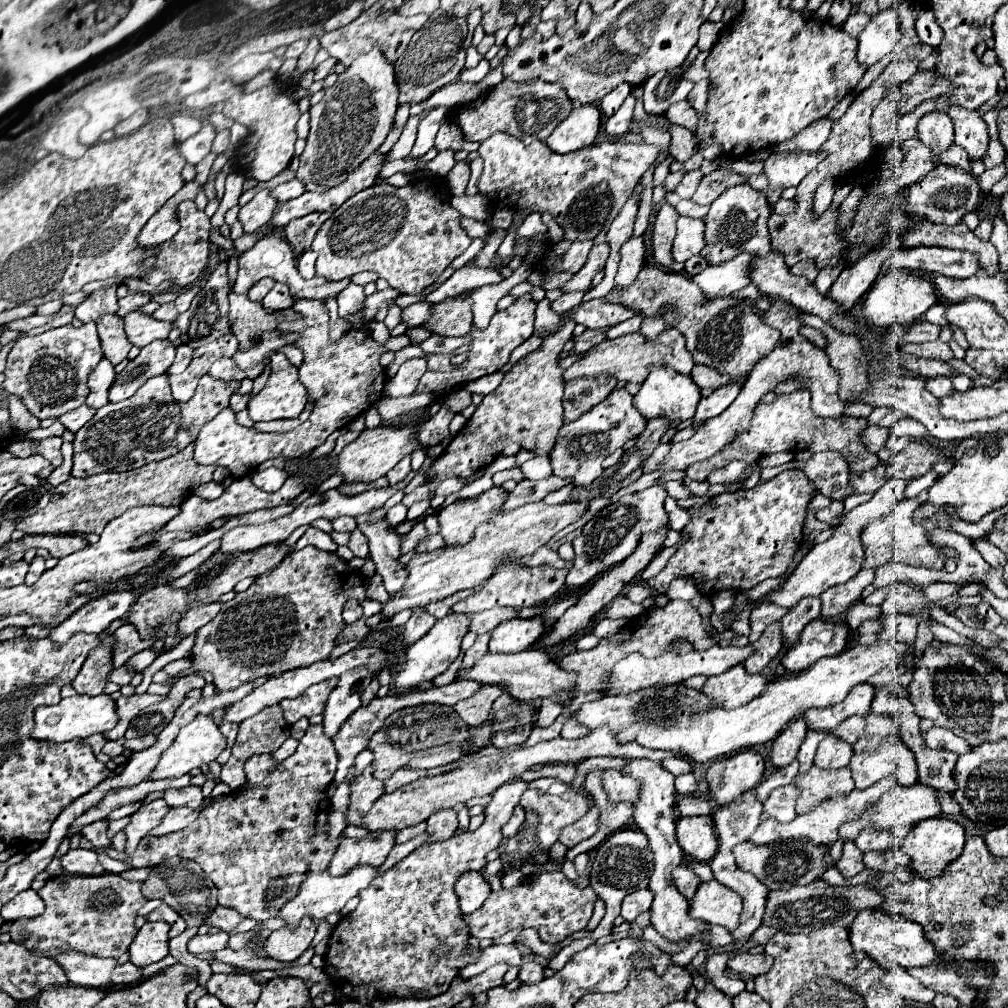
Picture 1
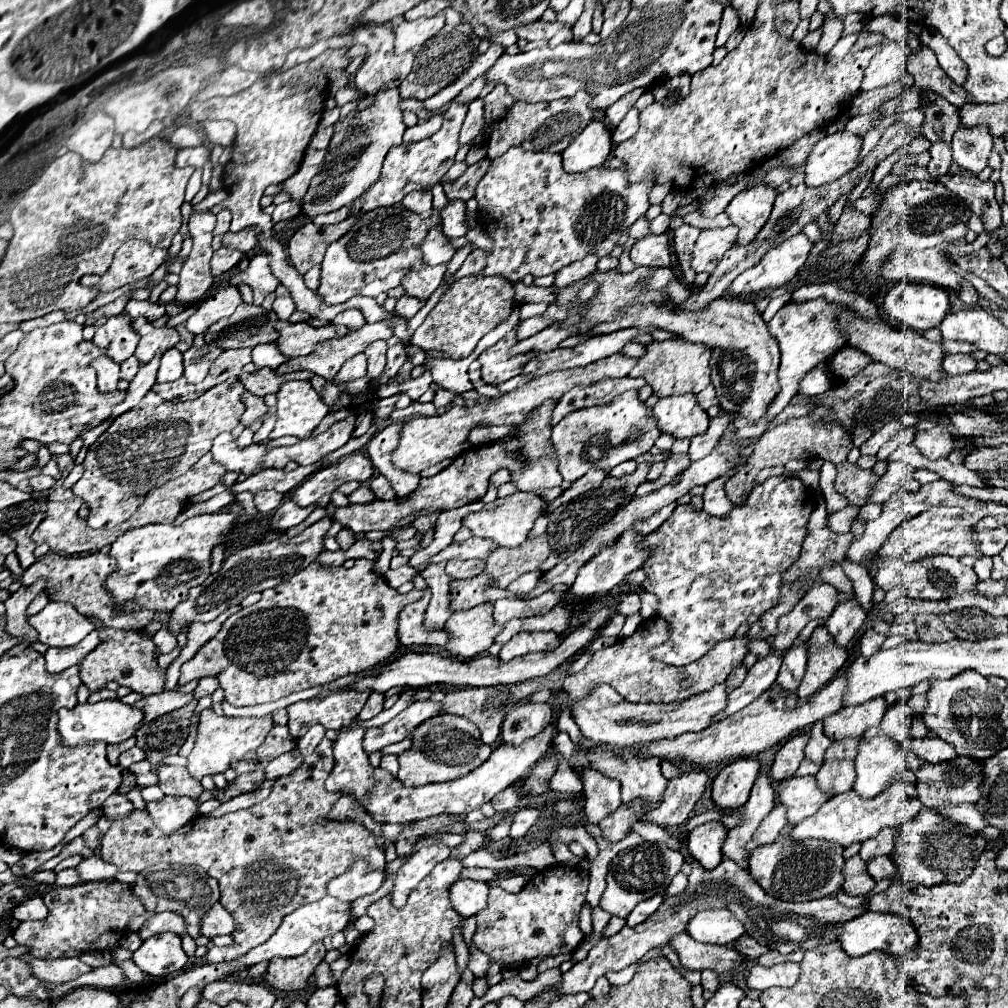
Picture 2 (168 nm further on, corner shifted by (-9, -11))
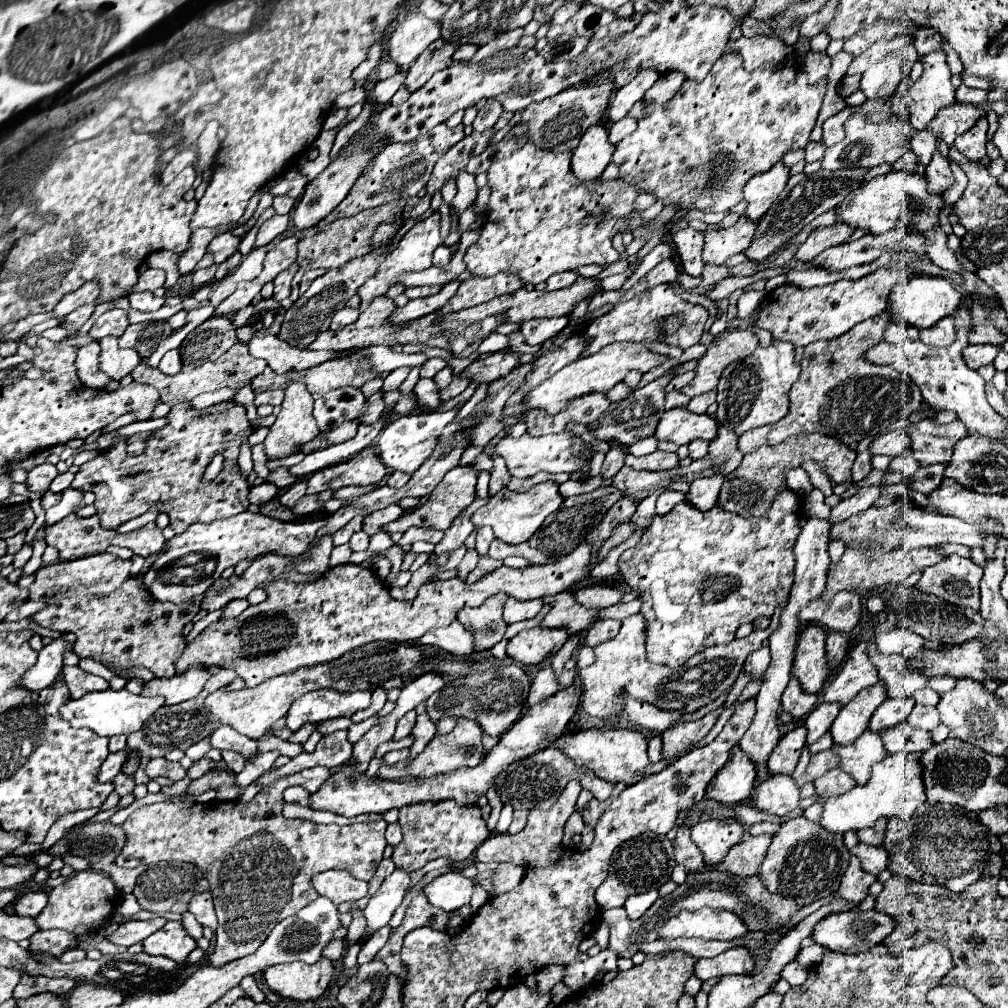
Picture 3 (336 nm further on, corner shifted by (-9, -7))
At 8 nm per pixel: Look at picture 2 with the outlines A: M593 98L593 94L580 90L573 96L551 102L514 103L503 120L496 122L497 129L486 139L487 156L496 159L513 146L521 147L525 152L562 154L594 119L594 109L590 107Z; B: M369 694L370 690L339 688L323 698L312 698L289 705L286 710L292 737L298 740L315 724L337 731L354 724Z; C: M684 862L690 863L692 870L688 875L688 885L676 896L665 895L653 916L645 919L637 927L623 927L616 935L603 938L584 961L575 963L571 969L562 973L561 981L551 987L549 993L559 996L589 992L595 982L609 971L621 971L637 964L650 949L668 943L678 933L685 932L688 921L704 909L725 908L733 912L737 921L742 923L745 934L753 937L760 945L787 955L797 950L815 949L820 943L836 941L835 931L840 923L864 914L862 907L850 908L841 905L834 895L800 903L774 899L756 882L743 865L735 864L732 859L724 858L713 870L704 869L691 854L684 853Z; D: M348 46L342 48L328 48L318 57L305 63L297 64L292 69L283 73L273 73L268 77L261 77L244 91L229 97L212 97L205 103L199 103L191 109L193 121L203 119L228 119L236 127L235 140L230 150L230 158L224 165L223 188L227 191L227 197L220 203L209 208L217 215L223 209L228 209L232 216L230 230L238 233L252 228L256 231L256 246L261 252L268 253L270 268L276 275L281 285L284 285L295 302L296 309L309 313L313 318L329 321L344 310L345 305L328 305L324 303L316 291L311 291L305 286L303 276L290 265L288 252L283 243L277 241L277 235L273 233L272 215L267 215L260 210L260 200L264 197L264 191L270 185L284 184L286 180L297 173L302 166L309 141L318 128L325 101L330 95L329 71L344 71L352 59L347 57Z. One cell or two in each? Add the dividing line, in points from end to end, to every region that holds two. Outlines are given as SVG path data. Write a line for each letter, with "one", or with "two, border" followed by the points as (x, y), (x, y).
A: one
B: one
C: one
D: one

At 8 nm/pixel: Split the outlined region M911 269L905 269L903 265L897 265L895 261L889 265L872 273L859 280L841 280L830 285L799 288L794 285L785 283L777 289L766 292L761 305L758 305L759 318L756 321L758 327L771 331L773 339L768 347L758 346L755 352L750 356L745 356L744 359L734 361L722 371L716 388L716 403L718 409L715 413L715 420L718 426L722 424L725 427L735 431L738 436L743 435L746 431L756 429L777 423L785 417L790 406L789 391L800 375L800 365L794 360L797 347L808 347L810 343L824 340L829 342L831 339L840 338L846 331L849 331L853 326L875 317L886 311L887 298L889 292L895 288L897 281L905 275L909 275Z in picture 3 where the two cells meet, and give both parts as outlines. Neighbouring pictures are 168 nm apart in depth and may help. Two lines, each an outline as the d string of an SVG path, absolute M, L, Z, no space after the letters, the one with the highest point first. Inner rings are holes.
M895 261L859 280L841 280L830 285L799 288L785 283L777 289L766 292L761 305L758 305L758 327L771 331L780 341L792 343L797 347L808 347L810 343L840 338L853 326L886 311L889 292L895 288L897 281L909 275L911 269L897 265Z
M773 336L771 345L768 347L759 345L755 348L755 352L753 352L752 355L745 356L744 359L729 364L729 366L722 371L716 388L716 403L718 404L718 409L714 418L718 426L724 424L725 427L735 431L738 436L741 436L746 431L756 429L756 427L771 425L783 419L790 406L790 387L796 383L801 371L800 365L796 364L794 360L794 355L795 351L792 343L780 341L779 338Z

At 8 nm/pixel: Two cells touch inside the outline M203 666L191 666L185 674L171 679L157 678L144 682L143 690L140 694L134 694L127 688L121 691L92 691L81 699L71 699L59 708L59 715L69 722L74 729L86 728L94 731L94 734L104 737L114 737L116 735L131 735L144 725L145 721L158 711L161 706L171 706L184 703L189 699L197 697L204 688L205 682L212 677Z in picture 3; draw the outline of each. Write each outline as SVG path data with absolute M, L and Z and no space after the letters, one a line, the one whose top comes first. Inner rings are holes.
M191 666L185 674L171 679L157 678L144 682L142 696L162 696L166 699L164 706L184 703L197 697L204 688L205 682L212 677L203 666Z
M127 688L121 691L92 691L81 699L71 699L59 708L59 715L69 722L74 729L86 728L94 731L94 734L104 737L114 737L116 735L131 735L144 725L145 721L164 706L166 699L162 696L142 696L128 691Z

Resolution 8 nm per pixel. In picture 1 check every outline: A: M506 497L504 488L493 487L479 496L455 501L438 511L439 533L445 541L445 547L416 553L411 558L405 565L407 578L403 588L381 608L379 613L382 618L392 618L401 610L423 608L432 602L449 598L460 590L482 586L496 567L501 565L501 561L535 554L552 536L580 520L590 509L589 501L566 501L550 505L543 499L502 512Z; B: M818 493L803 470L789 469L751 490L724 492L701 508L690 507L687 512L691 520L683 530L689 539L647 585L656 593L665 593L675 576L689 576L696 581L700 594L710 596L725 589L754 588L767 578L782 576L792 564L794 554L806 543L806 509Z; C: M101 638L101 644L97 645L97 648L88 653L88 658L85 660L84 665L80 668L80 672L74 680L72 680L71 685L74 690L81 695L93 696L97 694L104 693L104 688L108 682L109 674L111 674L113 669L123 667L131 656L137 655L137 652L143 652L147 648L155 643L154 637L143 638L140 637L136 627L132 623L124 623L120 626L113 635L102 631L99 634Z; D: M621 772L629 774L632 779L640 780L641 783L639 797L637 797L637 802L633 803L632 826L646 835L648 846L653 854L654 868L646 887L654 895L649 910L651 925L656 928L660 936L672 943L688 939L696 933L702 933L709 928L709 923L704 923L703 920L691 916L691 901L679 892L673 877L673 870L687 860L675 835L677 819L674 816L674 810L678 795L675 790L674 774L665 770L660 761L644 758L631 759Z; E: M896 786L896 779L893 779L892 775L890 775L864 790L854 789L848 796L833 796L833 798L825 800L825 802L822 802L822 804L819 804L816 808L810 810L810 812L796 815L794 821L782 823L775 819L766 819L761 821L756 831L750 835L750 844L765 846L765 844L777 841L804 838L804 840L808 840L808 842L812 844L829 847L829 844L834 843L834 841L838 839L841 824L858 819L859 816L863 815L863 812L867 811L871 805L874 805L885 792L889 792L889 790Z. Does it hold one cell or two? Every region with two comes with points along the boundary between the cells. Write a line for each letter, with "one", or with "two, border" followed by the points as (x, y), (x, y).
A: two, border (501, 512), (482, 522), (466, 543), (445, 547)
B: one
C: two, border (113, 635), (114, 641), (109, 649), (111, 666), (113, 668)
D: one
E: one

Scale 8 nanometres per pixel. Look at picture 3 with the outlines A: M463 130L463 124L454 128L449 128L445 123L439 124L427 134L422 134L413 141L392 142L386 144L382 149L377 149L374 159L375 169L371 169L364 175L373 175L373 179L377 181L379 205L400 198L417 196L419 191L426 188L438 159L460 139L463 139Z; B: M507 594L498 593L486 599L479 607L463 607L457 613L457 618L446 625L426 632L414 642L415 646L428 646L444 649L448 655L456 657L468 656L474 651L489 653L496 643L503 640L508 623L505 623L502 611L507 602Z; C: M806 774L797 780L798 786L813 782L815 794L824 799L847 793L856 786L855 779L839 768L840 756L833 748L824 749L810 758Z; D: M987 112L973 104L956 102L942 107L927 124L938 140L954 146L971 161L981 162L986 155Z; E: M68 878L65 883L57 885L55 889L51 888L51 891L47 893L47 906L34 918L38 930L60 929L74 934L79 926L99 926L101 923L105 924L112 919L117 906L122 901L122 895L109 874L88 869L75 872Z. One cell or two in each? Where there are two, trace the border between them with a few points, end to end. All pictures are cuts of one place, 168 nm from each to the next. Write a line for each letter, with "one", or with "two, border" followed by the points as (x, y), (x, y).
A: one
B: two, border (457, 618), (472, 635), (472, 648), (474, 650)
C: two, border (838, 766), (829, 768), (811, 781)
D: two, border (985, 118), (982, 117), (960, 134), (953, 141), (953, 145)
E: one

